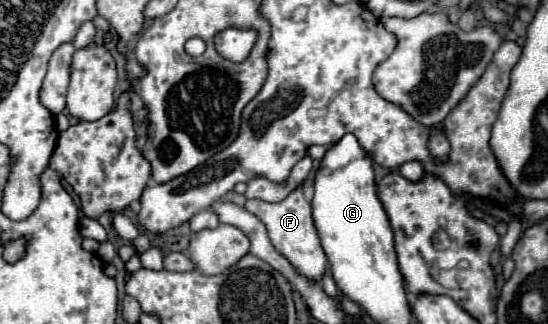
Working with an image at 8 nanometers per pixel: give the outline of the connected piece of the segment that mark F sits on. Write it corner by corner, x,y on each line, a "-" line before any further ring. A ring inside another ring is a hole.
297,186
285,200
281,202
265,202
265,200
247,200
245,208
255,214
269,230
271,244
309,280
319,282
323,272
327,270
329,262
321,248
315,224
311,220
311,204
303,196
303,188

